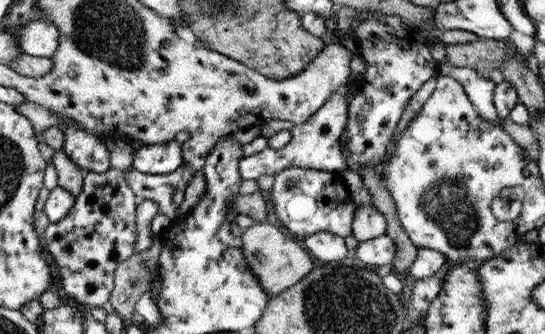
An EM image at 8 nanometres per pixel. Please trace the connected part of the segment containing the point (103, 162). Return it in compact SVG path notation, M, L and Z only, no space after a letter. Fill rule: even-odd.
M57 115L61 122L58 128L62 128L63 140L62 150L79 170L90 171L101 174L109 168L109 151L103 142L93 132L83 129L83 126L71 118Z

